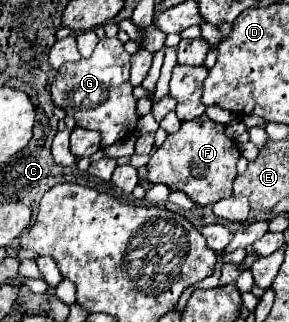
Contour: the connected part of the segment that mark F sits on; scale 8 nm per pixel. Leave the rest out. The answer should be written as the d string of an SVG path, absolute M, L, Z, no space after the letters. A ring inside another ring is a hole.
M203 115L181 123L177 133L167 135L165 143L147 163L147 179L151 183L165 183L173 191L185 191L197 205L213 205L233 195L233 179L237 177L235 165L239 157L241 151L237 143L225 135L225 125Z

